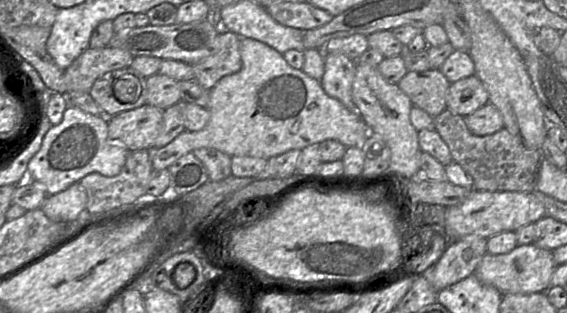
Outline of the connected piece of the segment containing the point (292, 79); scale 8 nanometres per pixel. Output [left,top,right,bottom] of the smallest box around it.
[148,37,369,170]

